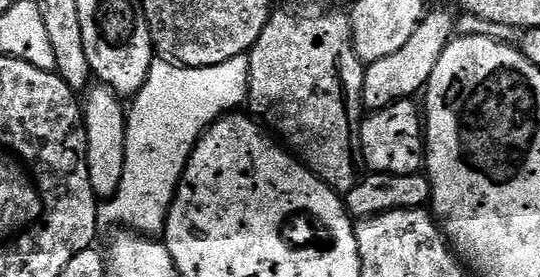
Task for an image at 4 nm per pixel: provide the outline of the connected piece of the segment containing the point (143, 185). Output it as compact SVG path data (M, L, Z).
M248 55L206 68L186 68L165 58L154 59L145 84L132 101L133 108L131 104L127 112L123 178L117 192L100 205L100 219L126 224L126 229L149 238L164 233L165 219L193 145L223 114L240 109L237 107L246 103L248 94Z

